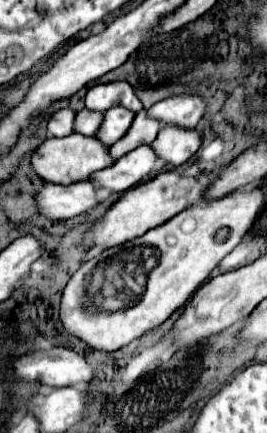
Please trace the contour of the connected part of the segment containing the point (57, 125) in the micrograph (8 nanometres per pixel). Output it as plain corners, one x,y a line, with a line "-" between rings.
59,109
51,115
47,129
55,137
67,137
75,131
73,125
75,125
75,111
73,109

